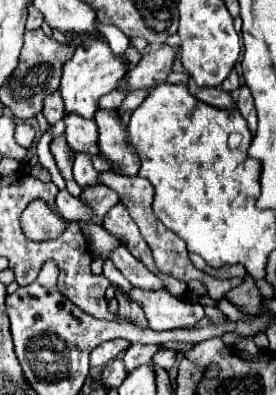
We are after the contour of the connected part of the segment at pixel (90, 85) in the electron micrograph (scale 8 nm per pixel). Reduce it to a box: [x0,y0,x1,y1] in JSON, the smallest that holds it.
[60,38,126,120]

